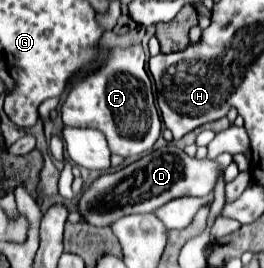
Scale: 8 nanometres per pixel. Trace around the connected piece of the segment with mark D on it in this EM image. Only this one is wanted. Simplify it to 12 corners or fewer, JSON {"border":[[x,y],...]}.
{"border":[[167,144],[95,178],[77,198],[105,228],[179,196],[209,194],[229,154]]}

